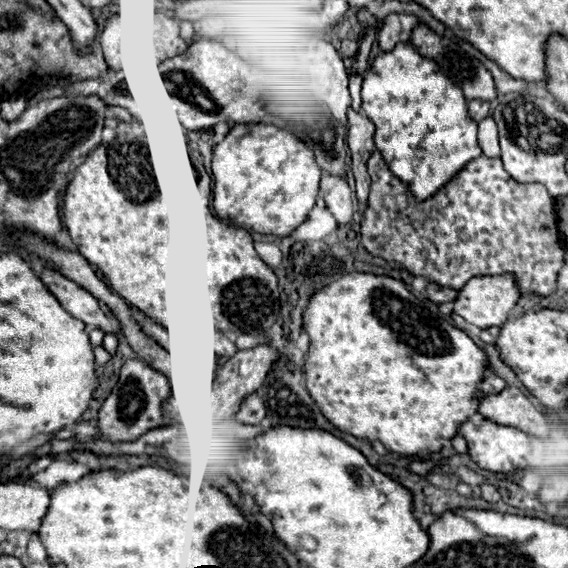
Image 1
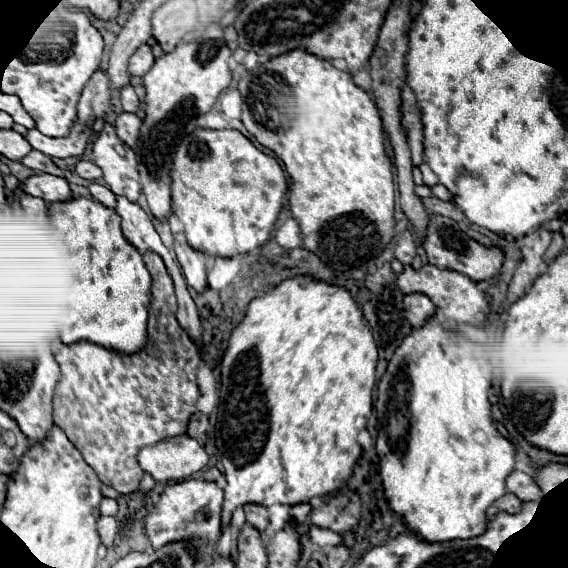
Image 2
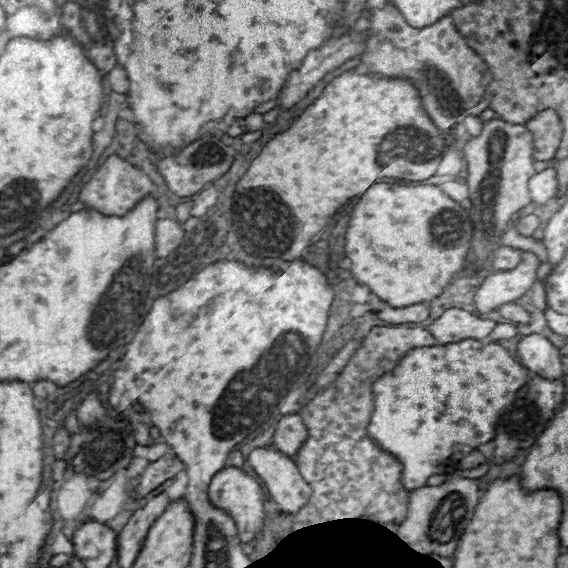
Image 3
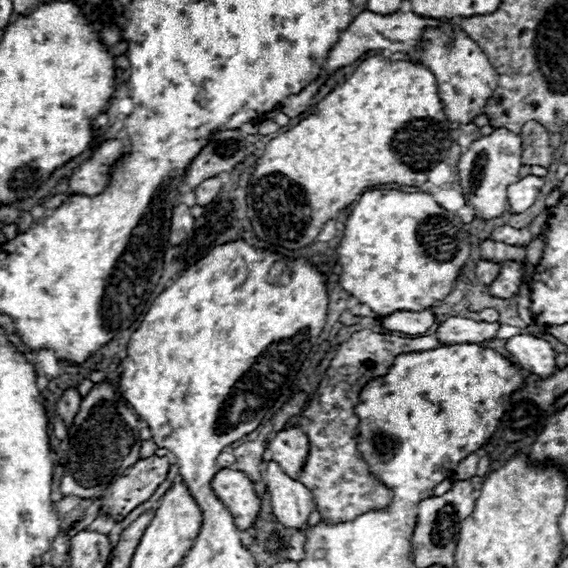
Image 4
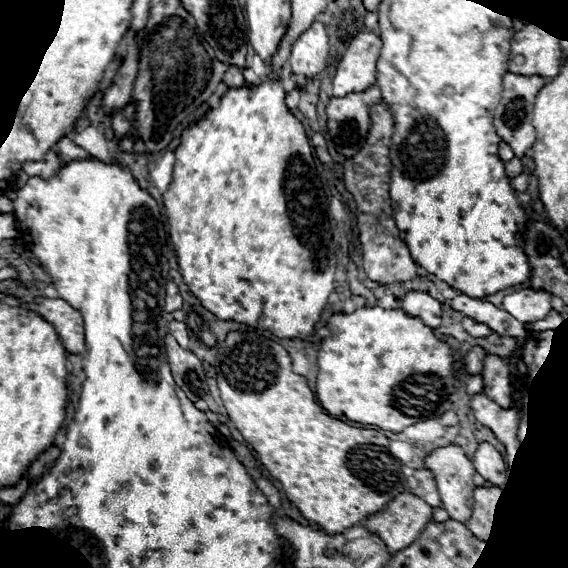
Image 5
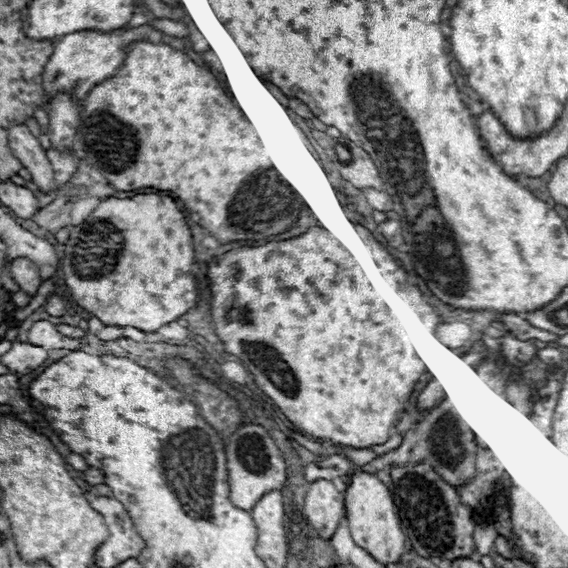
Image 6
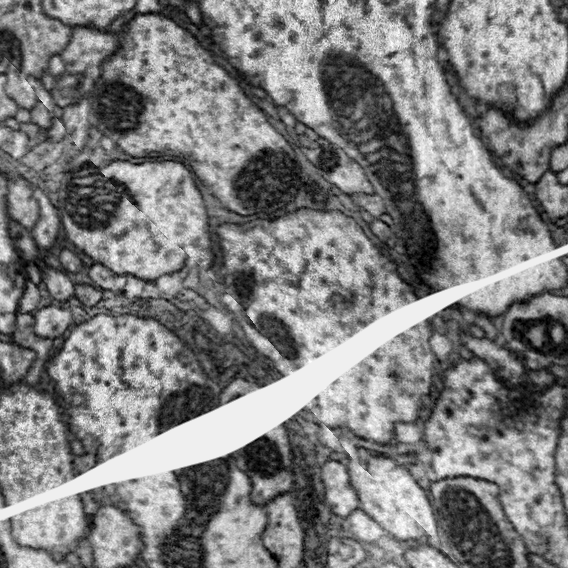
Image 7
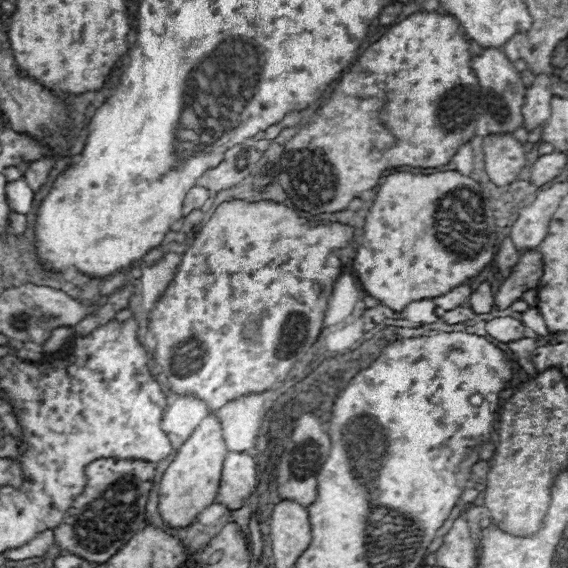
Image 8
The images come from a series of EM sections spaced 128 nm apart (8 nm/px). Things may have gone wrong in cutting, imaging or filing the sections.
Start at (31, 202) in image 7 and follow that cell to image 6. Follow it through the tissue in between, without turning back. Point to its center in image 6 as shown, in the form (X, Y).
(26, 275)

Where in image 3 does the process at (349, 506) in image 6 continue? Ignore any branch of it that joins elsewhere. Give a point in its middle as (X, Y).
(166, 552)

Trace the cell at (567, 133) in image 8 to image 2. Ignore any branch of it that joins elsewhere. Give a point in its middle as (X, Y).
(174, 18)

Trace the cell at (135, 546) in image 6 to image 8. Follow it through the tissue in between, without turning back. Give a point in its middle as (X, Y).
(457, 555)

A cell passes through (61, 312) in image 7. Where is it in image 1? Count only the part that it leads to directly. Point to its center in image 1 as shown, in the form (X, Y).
(397, 27)

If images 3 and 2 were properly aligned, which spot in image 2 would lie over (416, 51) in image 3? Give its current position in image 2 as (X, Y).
(319, 7)

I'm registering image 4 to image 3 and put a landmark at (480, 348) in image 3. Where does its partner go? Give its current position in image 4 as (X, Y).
(476, 355)

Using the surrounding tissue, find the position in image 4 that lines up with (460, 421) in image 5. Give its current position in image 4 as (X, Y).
(487, 218)

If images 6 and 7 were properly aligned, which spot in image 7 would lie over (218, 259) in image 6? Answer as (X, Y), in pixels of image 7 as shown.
(235, 233)

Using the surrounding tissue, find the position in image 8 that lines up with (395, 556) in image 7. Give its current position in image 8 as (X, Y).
(180, 555)

